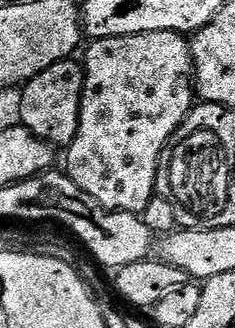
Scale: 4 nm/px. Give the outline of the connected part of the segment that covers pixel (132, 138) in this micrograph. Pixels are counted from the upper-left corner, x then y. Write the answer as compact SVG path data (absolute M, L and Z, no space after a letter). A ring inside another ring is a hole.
M150 31L142 35L130 35L129 37L111 37L101 41L92 41L89 49L83 50L82 64L84 67L84 90L82 91L82 103L80 104L80 126L78 135L74 135L71 145L67 146L68 166L66 172L71 181L79 189L86 191L103 209L113 213L139 214L150 203L150 199L156 193L156 172L160 166L160 155L164 152L165 145L174 135L174 131L188 117L188 112L194 108L194 74L192 71L192 46L189 38L182 33L170 31Z

